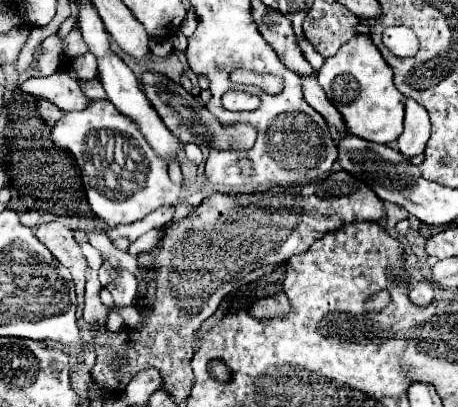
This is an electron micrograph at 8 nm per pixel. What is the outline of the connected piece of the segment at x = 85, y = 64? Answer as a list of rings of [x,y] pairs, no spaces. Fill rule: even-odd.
[[[86,53],[82,57],[76,57],[72,61],[72,69],[76,71],[78,79],[94,79],[98,75],[98,69],[96,69],[96,57]]]

